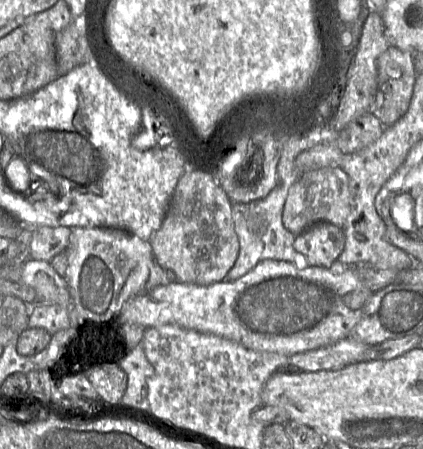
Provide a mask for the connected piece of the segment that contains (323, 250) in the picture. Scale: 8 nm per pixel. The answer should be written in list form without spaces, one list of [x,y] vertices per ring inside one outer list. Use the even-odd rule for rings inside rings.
[[[317,222],[296,235],[293,246],[306,258],[309,266],[329,268],[344,249],[344,230],[330,222]]]

